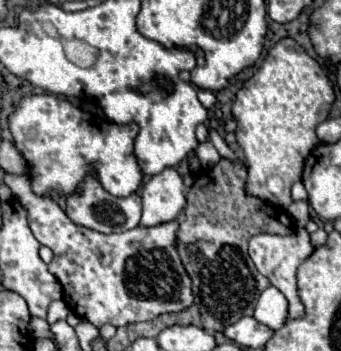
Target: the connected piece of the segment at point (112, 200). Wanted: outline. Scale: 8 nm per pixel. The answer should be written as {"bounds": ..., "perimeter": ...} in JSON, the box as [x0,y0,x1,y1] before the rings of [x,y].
{"bounds":[66,170,142,234],"perimeter":[[[88,170],[88,174],[84,176],[84,180],[78,184],[76,192],[72,192],[70,196],[66,196],[66,214],[72,222],[92,228],[96,232],[102,234],[112,234],[112,232],[126,232],[130,228],[136,228],[142,216],[142,200],[138,194],[130,194],[126,198],[116,198],[112,194],[108,194],[102,184],[98,182],[96,170]]]}

